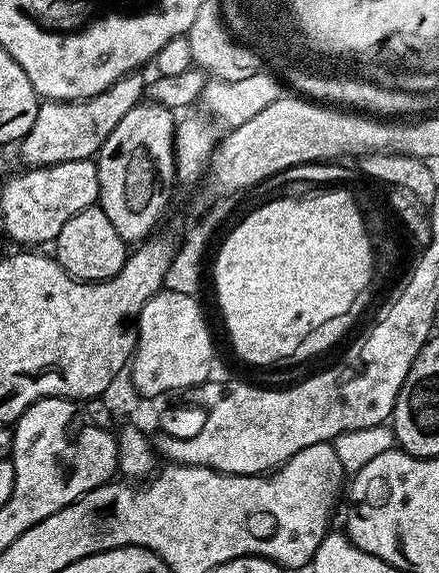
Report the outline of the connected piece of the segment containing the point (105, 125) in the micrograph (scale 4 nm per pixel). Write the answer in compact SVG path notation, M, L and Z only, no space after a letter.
M135 73L120 77L120 81L104 89L104 93L96 93L96 97L91 99L77 99L71 103L59 99L39 102L36 121L29 133L20 140L23 161L30 167L50 167L64 161L93 160L104 141L108 141L108 133L120 125L124 113L143 102L147 91L147 76Z

